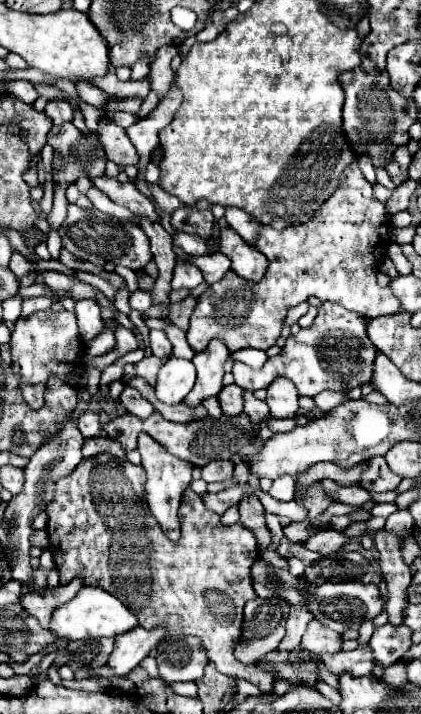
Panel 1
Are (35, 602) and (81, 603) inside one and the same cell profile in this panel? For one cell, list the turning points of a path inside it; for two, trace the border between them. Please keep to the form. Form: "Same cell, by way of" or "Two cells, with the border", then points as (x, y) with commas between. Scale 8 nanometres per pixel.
Two cells, with the border (48, 628), (53, 611), (57, 607), (71, 601), (83, 588), (84, 584)

